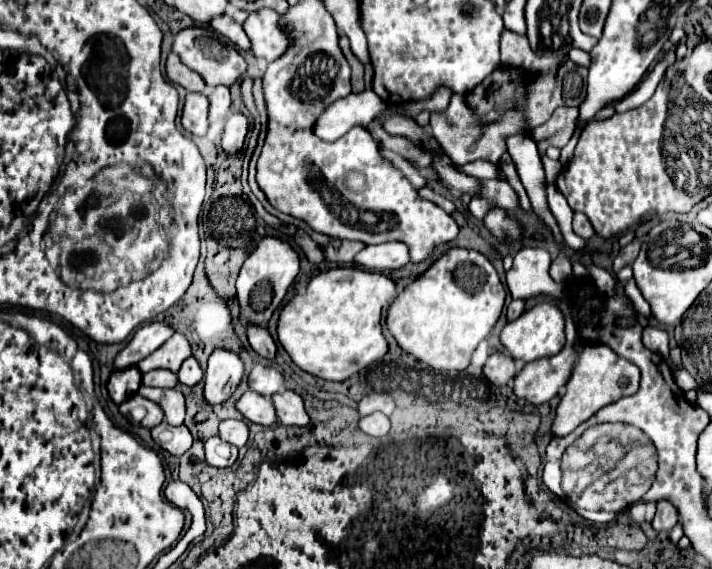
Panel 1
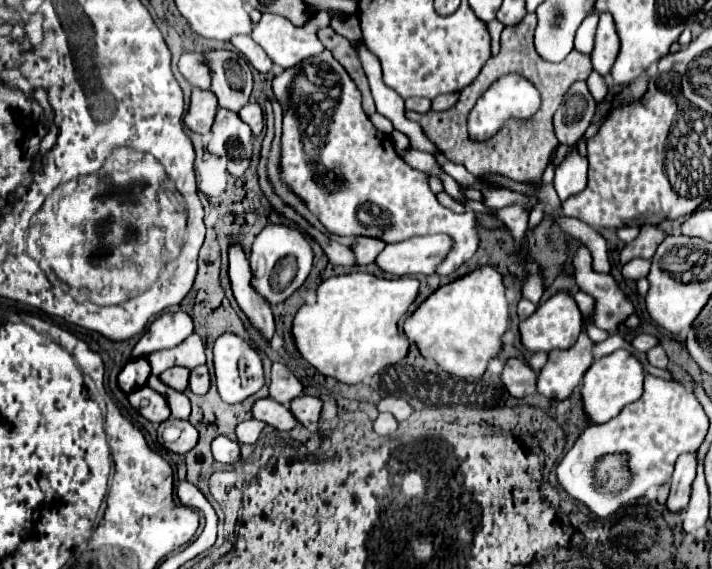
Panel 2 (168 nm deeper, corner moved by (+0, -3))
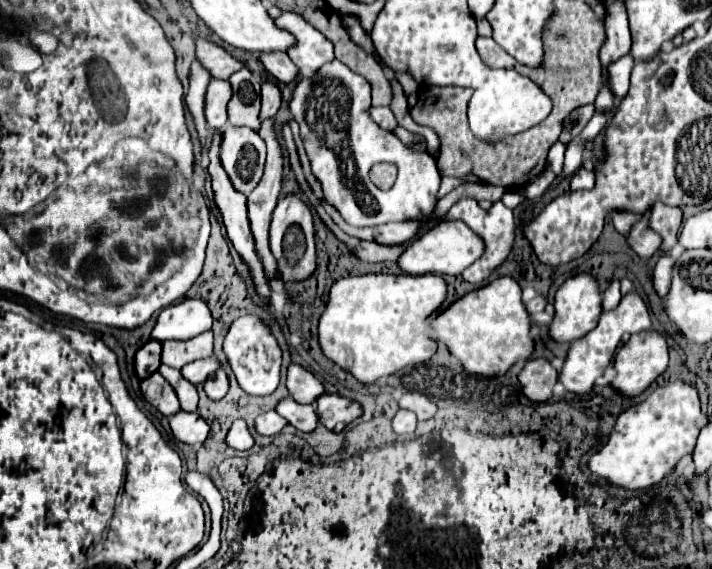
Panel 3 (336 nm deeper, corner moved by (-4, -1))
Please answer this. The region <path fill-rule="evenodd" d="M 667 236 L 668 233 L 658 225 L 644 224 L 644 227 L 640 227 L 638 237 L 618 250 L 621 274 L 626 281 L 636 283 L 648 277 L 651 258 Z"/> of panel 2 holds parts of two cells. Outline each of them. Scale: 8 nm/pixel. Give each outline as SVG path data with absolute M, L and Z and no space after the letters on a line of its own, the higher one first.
M644 224L640 227L638 237L632 242L623 245L623 249L618 250L620 266L628 263L634 258L644 258L644 260L651 261L655 256L656 250L664 240L668 233L656 224Z
M634 258L622 265L621 274L626 281L636 283L636 281L648 277L650 265L651 261L644 260L644 258Z

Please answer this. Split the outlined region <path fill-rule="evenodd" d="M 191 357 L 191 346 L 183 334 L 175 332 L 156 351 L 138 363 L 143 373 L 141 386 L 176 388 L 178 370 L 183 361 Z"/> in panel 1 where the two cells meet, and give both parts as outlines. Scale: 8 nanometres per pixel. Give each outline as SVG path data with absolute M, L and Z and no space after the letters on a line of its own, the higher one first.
M175 332L156 351L138 363L137 369L141 373L154 369L166 369L171 373L178 374L183 361L191 357L191 346L183 334Z
M154 369L144 373L141 377L141 386L155 388L176 388L178 384L177 374L166 369Z

